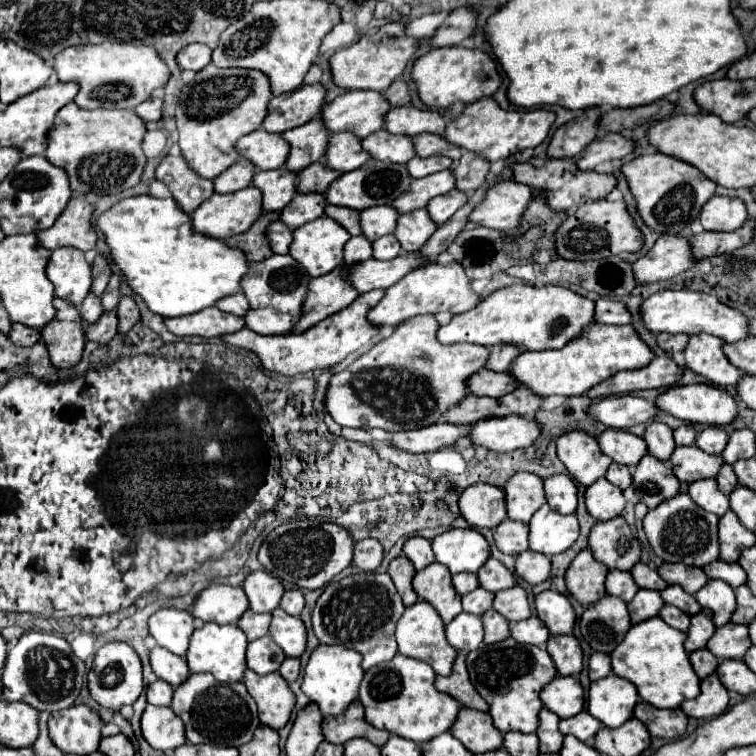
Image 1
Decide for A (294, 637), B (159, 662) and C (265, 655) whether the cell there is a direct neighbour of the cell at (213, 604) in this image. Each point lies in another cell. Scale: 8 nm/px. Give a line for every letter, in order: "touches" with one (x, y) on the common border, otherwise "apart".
A: apart
B: apart
C: apart

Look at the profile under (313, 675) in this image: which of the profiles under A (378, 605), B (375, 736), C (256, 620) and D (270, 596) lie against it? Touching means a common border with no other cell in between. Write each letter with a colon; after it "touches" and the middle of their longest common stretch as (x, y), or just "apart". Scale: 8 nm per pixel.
A: touches (347, 648)
B: touches (341, 712)
C: apart
D: apart

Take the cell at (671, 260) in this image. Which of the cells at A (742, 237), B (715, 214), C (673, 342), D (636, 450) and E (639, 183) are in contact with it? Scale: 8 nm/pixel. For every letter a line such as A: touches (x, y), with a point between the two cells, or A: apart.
A: touches (690, 250)
B: apart
C: apart
D: apart
E: touches (669, 233)

